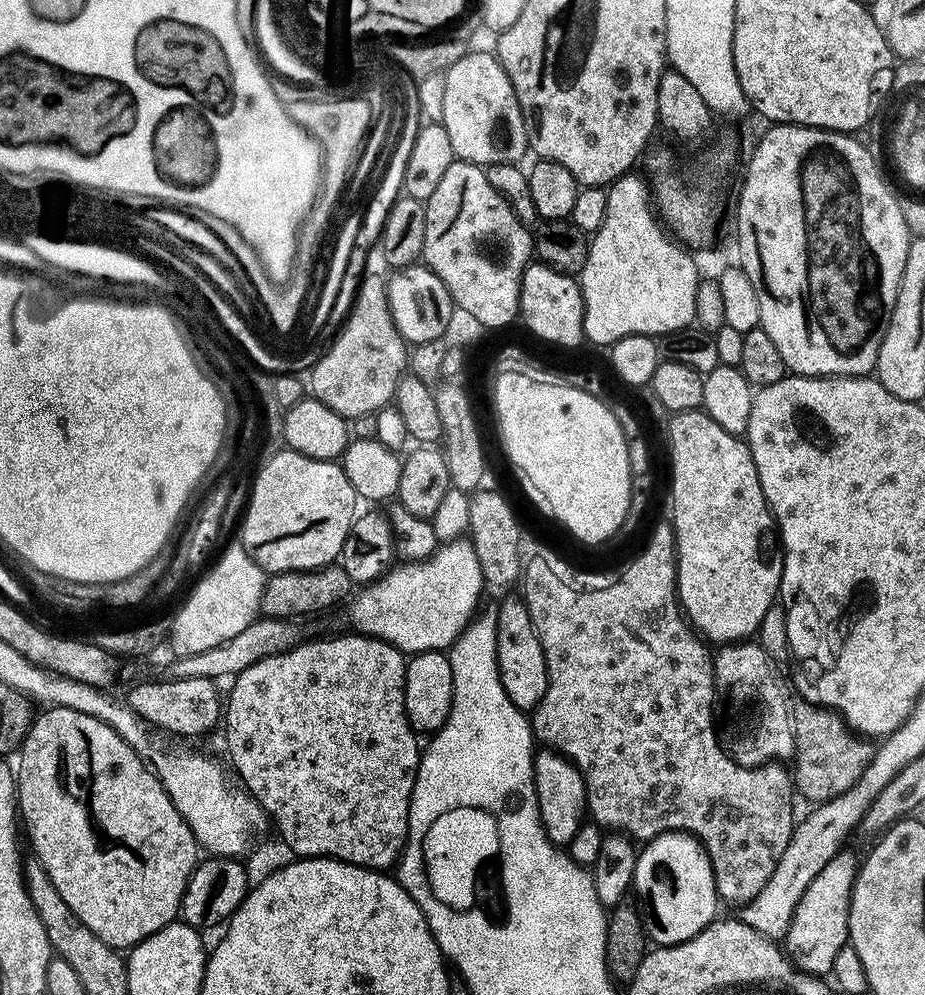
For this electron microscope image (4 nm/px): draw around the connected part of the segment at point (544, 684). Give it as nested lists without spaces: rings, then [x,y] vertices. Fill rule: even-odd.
[[[519,595],[508,596],[501,602],[496,614],[496,641],[500,681],[515,708],[531,710],[548,689],[548,667],[538,634],[532,625],[528,608]]]

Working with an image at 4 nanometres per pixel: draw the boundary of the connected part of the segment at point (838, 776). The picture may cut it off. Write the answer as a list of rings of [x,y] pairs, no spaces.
[[[796,698],[791,701],[789,712],[795,742],[792,773],[797,793],[818,804],[847,791],[859,780],[872,760],[875,743],[852,732],[839,713],[819,704]]]

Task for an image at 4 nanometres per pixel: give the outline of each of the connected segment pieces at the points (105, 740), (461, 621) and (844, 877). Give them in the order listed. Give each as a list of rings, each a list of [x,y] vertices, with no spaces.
[[[50,708],[40,713],[33,719],[19,749],[20,774],[18,770],[18,812],[22,817],[22,824],[28,827],[28,836],[32,839],[32,848],[35,859],[42,862],[44,869],[50,874],[58,894],[62,894],[62,902],[74,910],[74,914],[87,928],[94,930],[102,942],[117,950],[131,950],[141,944],[148,936],[153,936],[158,930],[173,923],[180,916],[180,903],[188,885],[188,879],[198,863],[198,845],[196,836],[190,826],[178,814],[174,802],[166,794],[162,782],[156,777],[155,772],[139,754],[123,740],[120,735],[106,722],[94,718],[90,714],[78,714],[78,710],[65,708]]]
[[[457,538],[451,542],[441,543],[427,560],[413,564],[404,562],[401,565],[401,568],[396,568],[393,572],[385,571],[379,580],[363,585],[359,589],[360,593],[357,591],[351,597],[352,605],[348,608],[348,616],[356,627],[353,629],[365,636],[385,640],[405,654],[451,649],[461,632],[477,615],[476,603],[480,600],[480,591],[486,588],[471,539]]]
[[[841,849],[806,888],[797,904],[784,939],[784,949],[802,972],[824,976],[833,971],[835,956],[849,943],[848,918],[852,886],[859,871],[859,857]]]

